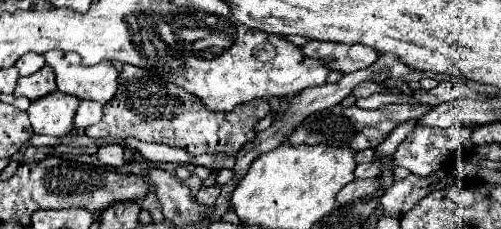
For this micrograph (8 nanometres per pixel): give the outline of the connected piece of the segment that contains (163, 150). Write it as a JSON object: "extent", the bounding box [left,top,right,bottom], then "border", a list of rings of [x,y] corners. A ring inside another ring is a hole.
{"extent":[124,137,193,164],"border":[[[132,137],[124,139],[124,142],[126,144],[124,148],[124,159],[126,162],[131,160],[134,148],[153,162],[175,162],[185,164],[193,158],[186,150],[177,147],[142,142]]]}

